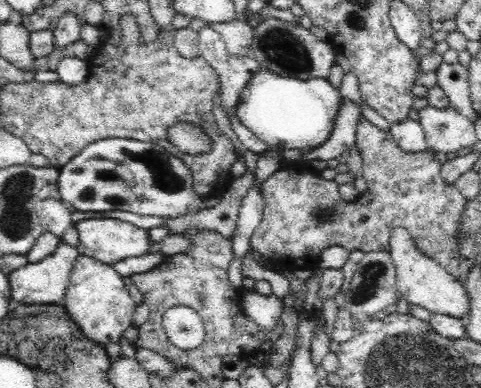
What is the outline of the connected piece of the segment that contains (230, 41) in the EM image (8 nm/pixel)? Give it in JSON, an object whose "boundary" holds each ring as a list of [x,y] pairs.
{"boundary":[[[236,19],[231,23],[208,22],[207,25],[221,36],[228,54],[241,57],[250,49],[254,28],[249,23]]]}

